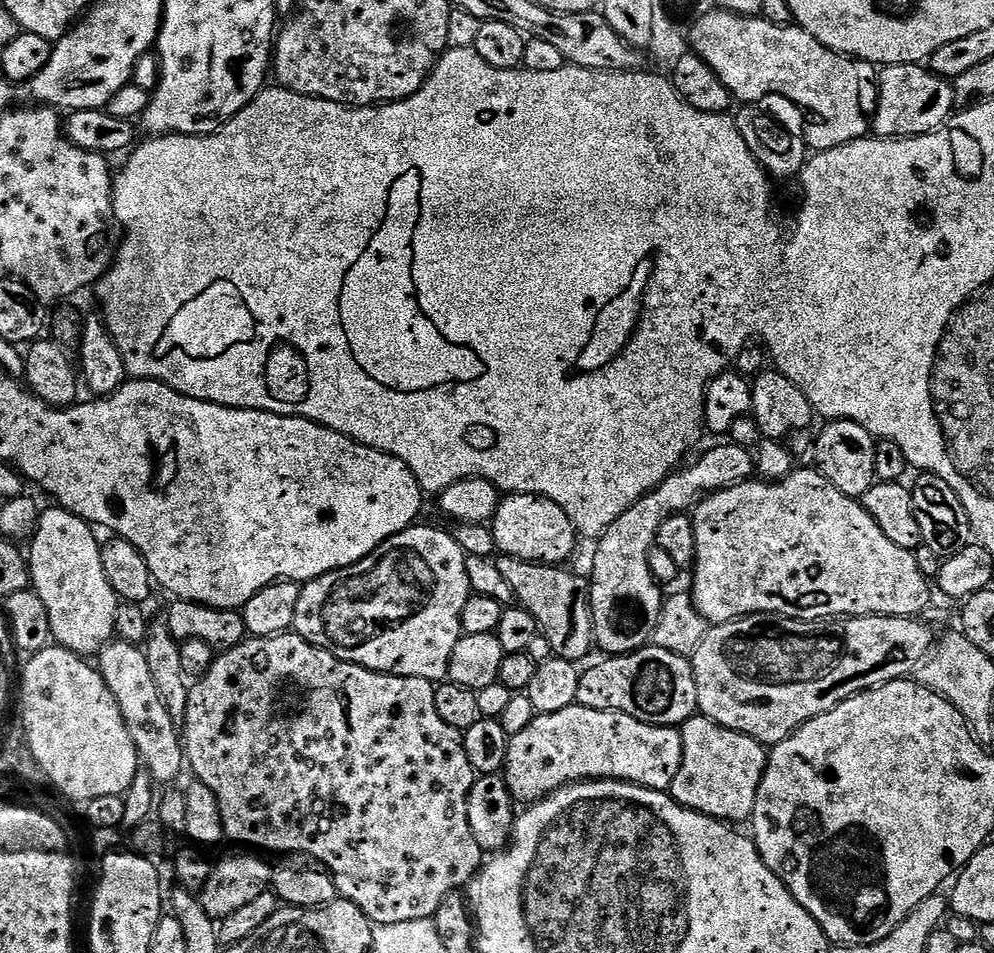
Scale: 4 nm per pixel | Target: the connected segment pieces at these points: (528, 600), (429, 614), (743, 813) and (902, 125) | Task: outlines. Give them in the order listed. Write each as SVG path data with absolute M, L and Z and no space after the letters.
M503 554L495 557L498 571L502 573L502 579L510 585L515 603L519 607L536 613L536 626L539 635L544 636L552 647L553 657L562 660L581 662L588 656L588 651L593 651L594 641L592 638L592 607L588 605L589 581L572 572L567 572L567 567L553 566L535 560L519 560L513 556Z
M413 526L405 532L394 534L382 546L378 546L366 558L362 558L356 564L348 568L340 568L336 572L327 572L319 576L317 580L307 581L300 589L300 597L297 609L294 612L292 628L297 636L306 642L334 654L334 658L345 660L351 664L362 666L371 672L384 672L387 676L409 676L410 678L426 678L433 682L444 682L448 680L448 667L450 666L450 654L454 654L454 646L458 646L462 635L460 623L462 622L462 606L466 606L469 596L473 595L470 586L470 578L466 578L466 562L468 556L458 546L455 535L451 531L439 532L436 528L420 528Z
M694 715L682 725L679 725L680 733L682 734L682 766L678 766L678 774L674 777L674 782L670 789L670 795L673 800L679 802L684 808L689 808L692 812L701 812L703 816L713 816L715 820L725 822L736 822L732 820L751 821L752 811L754 810L754 802L758 798L758 786L764 777L764 771L768 765L768 752L765 745L758 743L754 738L750 738L746 734L738 734L734 730L726 730L726 726L718 726L718 722L714 722L710 718L702 715Z
M889 64L881 72L876 120L874 116L877 137L921 136L948 123L954 112L954 94L951 83L943 76L935 76L924 64Z

